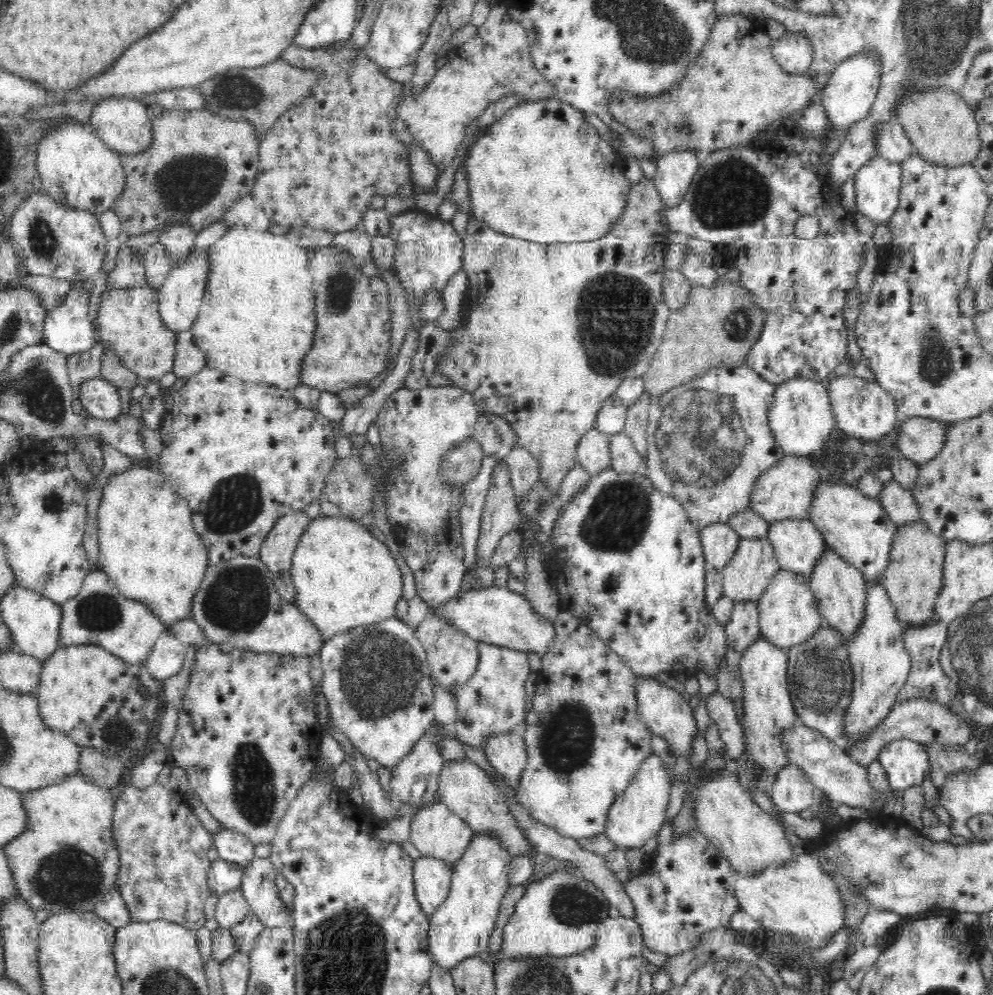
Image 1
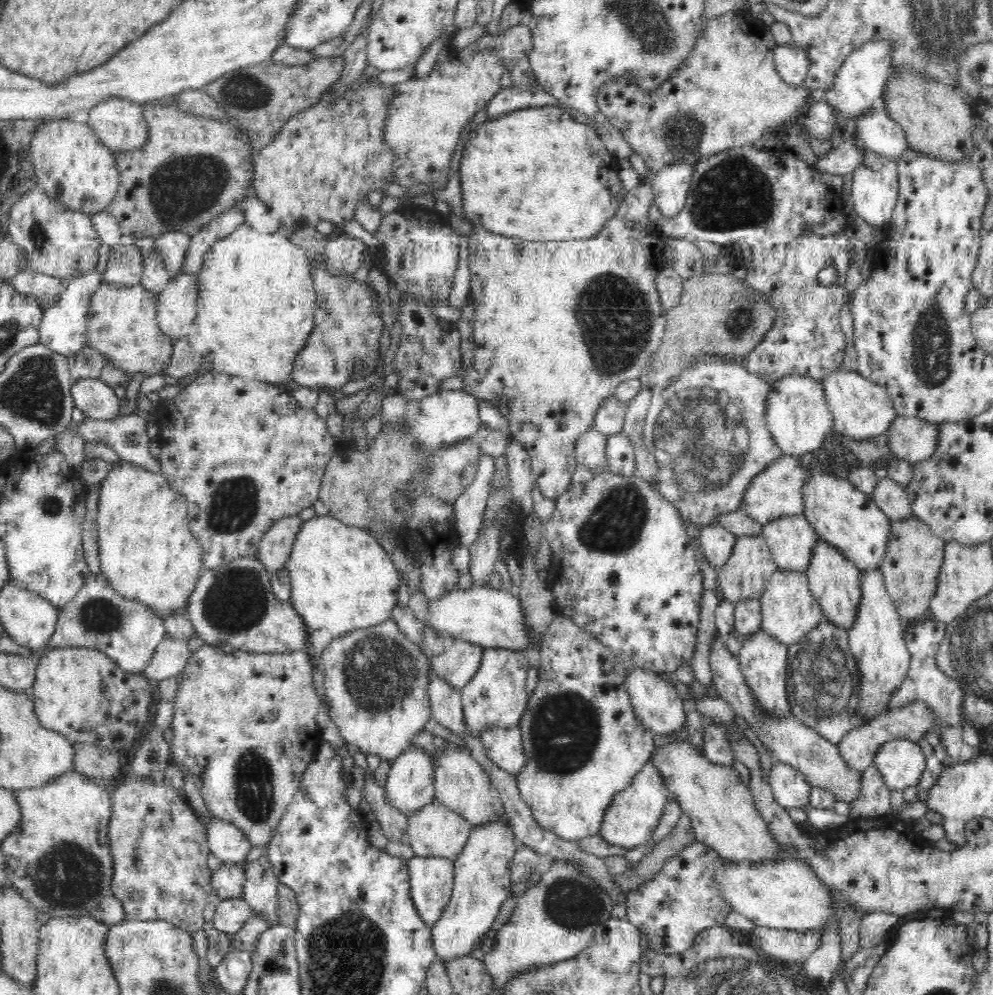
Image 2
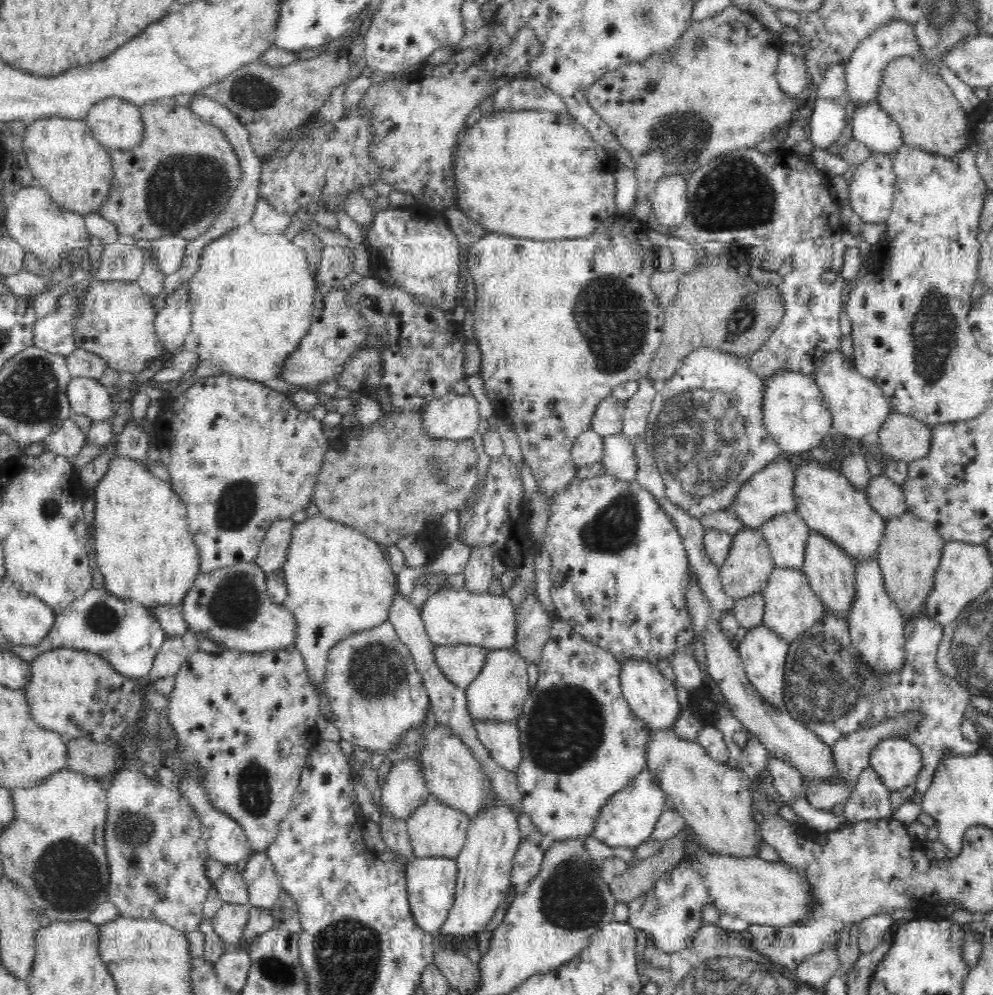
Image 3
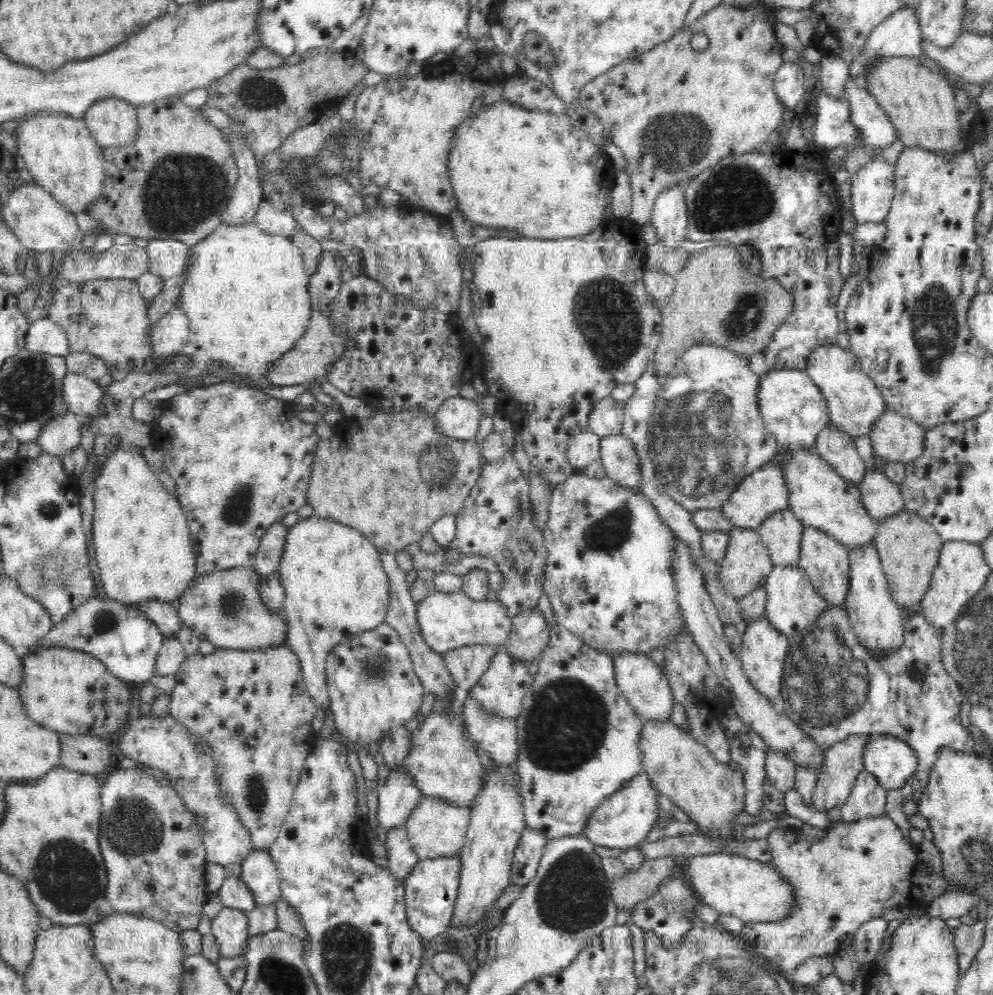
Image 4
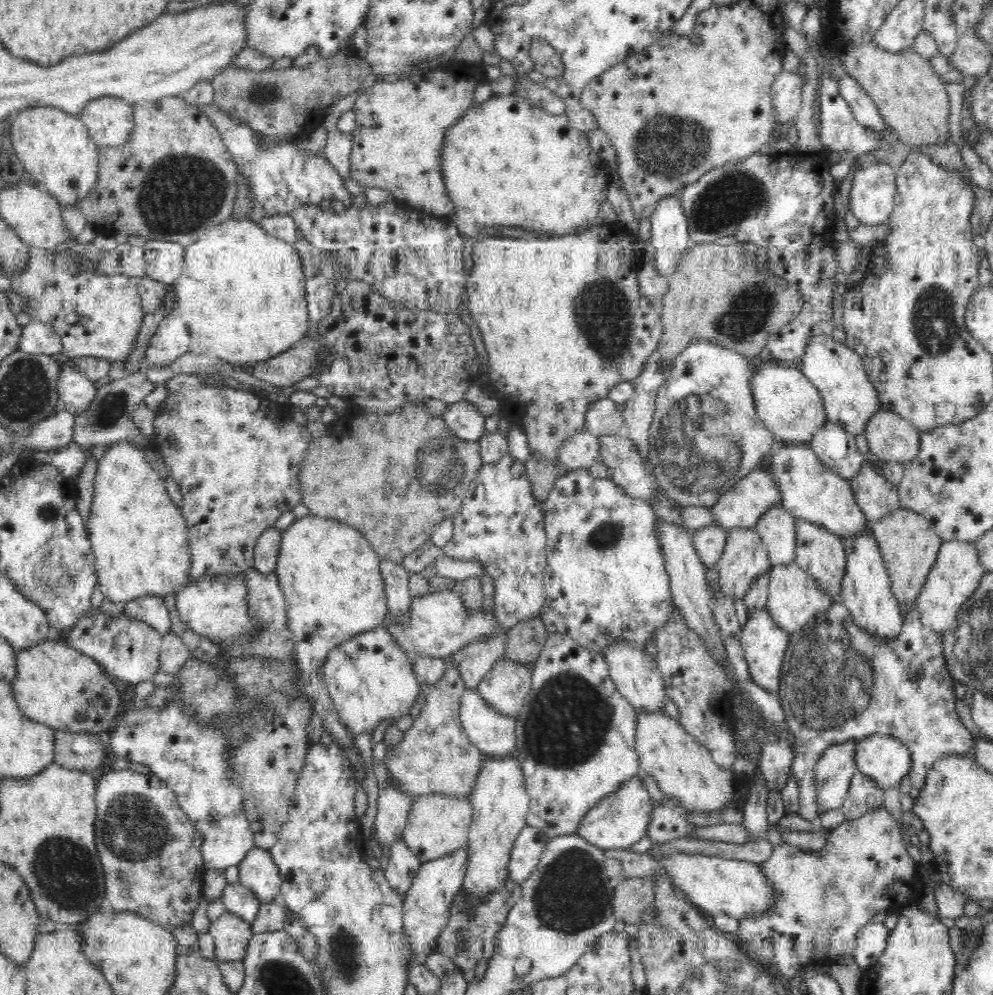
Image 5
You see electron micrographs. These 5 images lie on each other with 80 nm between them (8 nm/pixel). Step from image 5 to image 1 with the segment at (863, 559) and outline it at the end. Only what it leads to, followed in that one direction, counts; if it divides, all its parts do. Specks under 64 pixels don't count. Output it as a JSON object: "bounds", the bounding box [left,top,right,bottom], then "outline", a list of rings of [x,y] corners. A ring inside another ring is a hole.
{"bounds":[840,583,911,744],"outline":[[[880,583],[868,584],[867,597],[865,604],[865,617],[862,619],[858,630],[849,638],[848,660],[851,666],[851,704],[845,714],[845,728],[840,744],[860,742],[862,738],[868,738],[878,724],[889,716],[890,710],[893,710],[898,698],[898,692],[902,690],[907,681],[910,669],[911,658],[907,649],[906,641],[903,638],[902,626],[896,616],[896,609],[887,595],[884,585]]]}

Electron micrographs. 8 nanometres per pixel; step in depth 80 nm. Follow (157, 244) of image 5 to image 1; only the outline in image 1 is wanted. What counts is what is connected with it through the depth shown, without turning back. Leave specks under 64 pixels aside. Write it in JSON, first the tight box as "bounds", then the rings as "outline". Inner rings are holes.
{"bounds":[157,225,196,265],"outline":[[[175,225],[164,229],[157,242],[166,247],[174,265],[178,265],[191,254],[196,242],[196,231],[192,231],[190,225]]]}

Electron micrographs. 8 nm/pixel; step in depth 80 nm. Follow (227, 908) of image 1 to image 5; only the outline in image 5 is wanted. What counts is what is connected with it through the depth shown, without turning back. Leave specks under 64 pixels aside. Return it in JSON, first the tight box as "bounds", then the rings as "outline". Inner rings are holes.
{"bounds":[209,911,254,962],"outline":[[[227,911],[211,922],[209,933],[215,942],[214,959],[217,962],[243,960],[254,935],[250,923]]]}

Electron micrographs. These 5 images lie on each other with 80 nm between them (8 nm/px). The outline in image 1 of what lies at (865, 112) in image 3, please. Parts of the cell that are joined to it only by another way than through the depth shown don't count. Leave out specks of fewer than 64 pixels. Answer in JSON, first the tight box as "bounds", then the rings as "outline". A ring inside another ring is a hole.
{"bounds":[875,117,914,163],"outline":[[[895,117],[875,128],[875,142],[877,155],[890,162],[901,163],[914,153],[913,142]]]}

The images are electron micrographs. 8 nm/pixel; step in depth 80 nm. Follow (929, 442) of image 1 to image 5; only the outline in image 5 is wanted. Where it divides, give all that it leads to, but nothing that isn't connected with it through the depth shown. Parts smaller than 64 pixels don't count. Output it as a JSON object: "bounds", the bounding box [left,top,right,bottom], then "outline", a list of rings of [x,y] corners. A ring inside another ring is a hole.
{"bounds":[865,410,920,463],"outline":[[[884,410],[873,414],[865,430],[869,452],[896,463],[908,462],[919,453],[920,433],[899,414]]]}

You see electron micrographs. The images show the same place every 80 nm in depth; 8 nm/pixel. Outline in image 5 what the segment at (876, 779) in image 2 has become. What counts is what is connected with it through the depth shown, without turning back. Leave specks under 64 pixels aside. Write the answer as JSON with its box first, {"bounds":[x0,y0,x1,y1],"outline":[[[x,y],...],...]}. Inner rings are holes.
{"bounds":[841,772,883,820],"outline":[[[857,772],[850,781],[850,788],[841,806],[844,818],[854,820],[867,812],[883,806],[883,789],[870,776]]]}

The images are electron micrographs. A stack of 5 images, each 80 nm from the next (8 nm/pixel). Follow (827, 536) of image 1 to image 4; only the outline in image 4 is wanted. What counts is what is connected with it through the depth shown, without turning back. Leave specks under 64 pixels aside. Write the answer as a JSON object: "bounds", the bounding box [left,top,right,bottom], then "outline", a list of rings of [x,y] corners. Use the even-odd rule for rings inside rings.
{"bounds":[780,449,880,549],"outline":[[[812,449],[790,451],[780,467],[783,469],[790,502],[787,508],[802,524],[824,531],[848,549],[873,543],[880,519],[874,520],[868,514],[855,483],[842,478],[829,462]]]}

